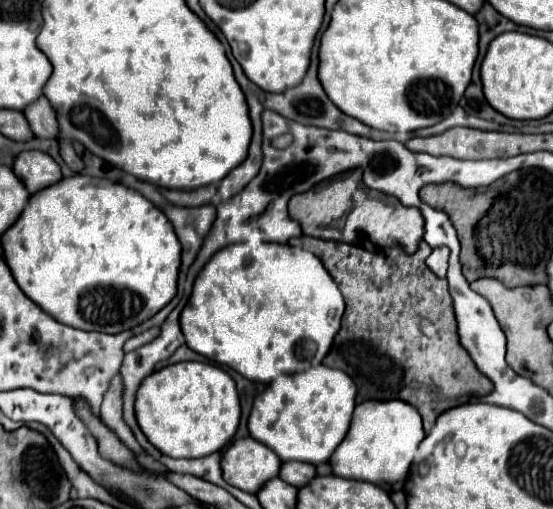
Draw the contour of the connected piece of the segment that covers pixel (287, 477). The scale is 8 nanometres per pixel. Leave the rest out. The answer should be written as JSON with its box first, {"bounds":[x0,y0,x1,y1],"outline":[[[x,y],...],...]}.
{"bounds":[279,461,317,489],"outline":[[[287,461],[287,463],[281,465],[279,477],[285,483],[289,483],[289,485],[299,489],[299,487],[303,487],[305,483],[309,483],[309,481],[313,481],[317,477],[317,469],[311,463],[293,463],[293,461]]]}

